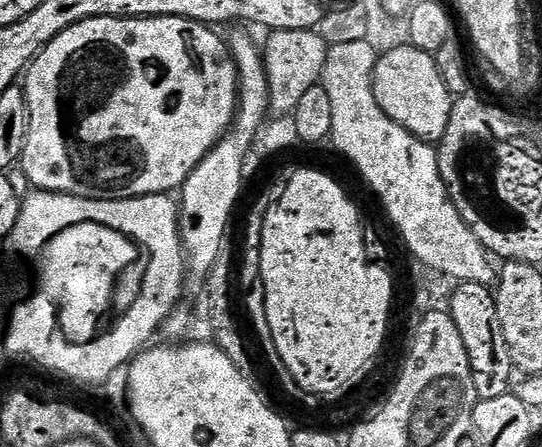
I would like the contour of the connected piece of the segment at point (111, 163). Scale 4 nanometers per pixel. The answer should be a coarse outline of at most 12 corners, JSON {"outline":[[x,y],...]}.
{"outline":[[86,17],[25,73],[36,190],[182,190],[239,103],[187,17]]}

